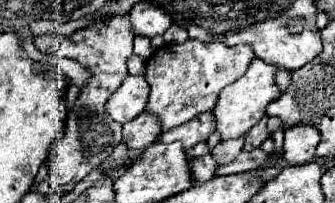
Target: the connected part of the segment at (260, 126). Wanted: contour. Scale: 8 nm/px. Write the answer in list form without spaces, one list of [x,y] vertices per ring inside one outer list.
[[[267,116],[261,118],[261,122],[257,122],[247,134],[245,134],[245,146],[243,146],[243,152],[249,152],[257,146],[261,146],[261,142],[269,136],[267,132]]]

